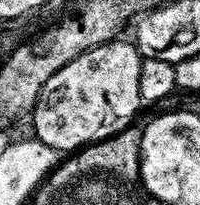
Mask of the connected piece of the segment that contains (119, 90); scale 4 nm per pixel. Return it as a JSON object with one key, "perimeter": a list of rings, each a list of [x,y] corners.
{"perimeter":[[[123,40],[107,41],[104,45],[98,45],[77,55],[43,84],[39,98],[35,100],[35,107],[29,113],[31,125],[35,128],[33,131],[35,139],[57,149],[60,154],[67,155],[93,141],[103,141],[106,137],[115,136],[118,130],[126,129],[136,120],[135,112],[141,108],[139,88],[143,57],[130,40],[129,42]]]}

